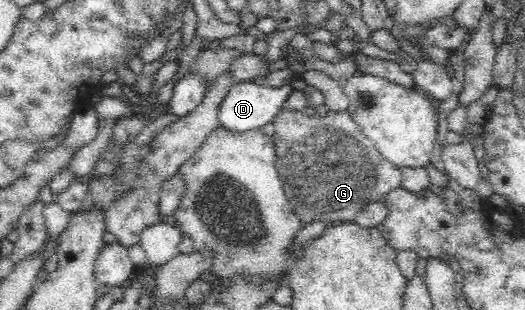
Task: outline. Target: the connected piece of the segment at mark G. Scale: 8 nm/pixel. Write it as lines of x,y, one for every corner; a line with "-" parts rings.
280,110
274,118
276,151
278,151
279,174
284,190
294,211
304,219
305,224
313,220
354,222
365,206
380,202
386,195
402,187
401,167
395,167
379,154
373,143
364,137
354,119
345,112
329,112
326,116
308,118
301,111

